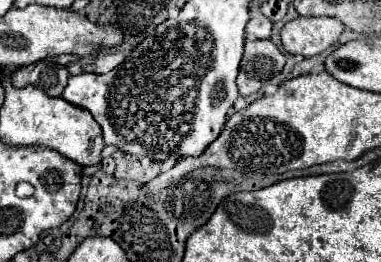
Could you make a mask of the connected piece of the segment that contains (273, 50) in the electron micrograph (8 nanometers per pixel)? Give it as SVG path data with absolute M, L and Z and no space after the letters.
M245 40L245 54L239 66L237 86L241 96L249 96L259 92L259 88L279 74L285 66L283 52L271 40Z

